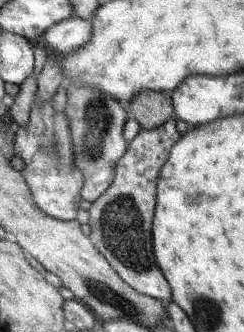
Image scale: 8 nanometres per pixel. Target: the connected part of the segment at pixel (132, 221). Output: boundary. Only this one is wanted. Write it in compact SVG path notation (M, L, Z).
M173 116L158 128L145 130L142 128L130 141L130 150L116 166L114 182L101 198L87 205L91 238L95 238L95 246L107 254L107 260L113 264L113 258L127 268L133 268L137 274L121 274L119 276L131 284L131 288L141 294L151 294L151 298L173 300L173 290L167 282L165 274L159 270L153 251L153 210L156 206L156 184L160 168L169 156L169 149L181 138L177 131L176 116Z

